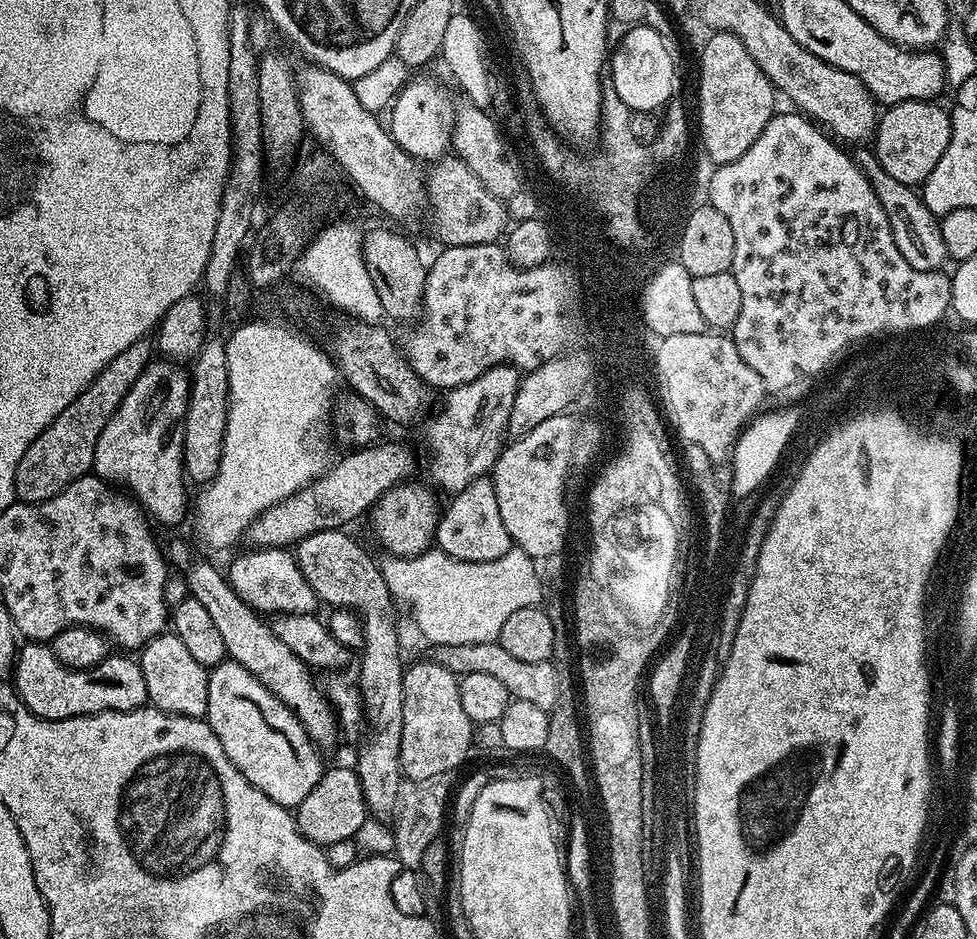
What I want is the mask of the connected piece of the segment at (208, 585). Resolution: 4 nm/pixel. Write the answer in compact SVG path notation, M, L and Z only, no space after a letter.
M200 560L188 568L188 588L190 596L206 606L207 613L222 634L227 655L246 666L246 670L250 670L250 674L254 674L254 678L258 678L262 686L266 686L297 716L317 748L327 750L334 747L338 725L317 681L316 684L312 681L313 669L302 658L298 658L298 654L294 654L294 650L290 650L290 646L286 646L286 642L282 642L278 634L274 634L271 623L264 621L263 624L260 621L263 620L261 615L232 589L227 575L221 569L219 572L214 565Z

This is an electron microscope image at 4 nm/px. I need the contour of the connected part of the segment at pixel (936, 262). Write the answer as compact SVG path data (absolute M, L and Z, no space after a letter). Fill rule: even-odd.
M860 146L855 149L854 152L854 159L856 165L863 170L866 174L866 178L870 182L870 186L874 186L874 194L878 198L878 202L882 206L882 210L886 210L886 218L890 222L890 230L894 234L894 242L898 242L898 250L902 250L902 258L906 258L906 262L910 262L910 266L914 266L914 270L926 270L927 272L939 272L945 266L944 263L949 263L950 257L948 255L948 251L946 250L946 242L942 242L942 230L940 229L940 222L938 217L932 213L932 211L926 206L926 202L924 201L923 195L913 185L911 184L903 184L902 182L898 182L898 178L893 178L891 174L886 174L886 170L882 170L882 166L876 160L875 151L869 150L868 152L866 149L867 147Z

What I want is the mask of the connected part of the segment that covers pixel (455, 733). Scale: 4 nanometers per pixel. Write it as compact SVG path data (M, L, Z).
M431 658L409 663L402 682L400 771L409 780L452 774L474 748L474 725L462 710L458 677Z

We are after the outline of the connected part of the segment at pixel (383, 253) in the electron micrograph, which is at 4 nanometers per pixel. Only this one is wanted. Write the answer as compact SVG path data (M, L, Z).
M376 228L373 232L363 233L362 254L366 270L370 270L370 282L374 282L374 290L378 290L384 316L387 319L412 322L419 317L420 309L424 306L428 269L425 261L420 261L419 250L400 233L403 231L388 228Z

